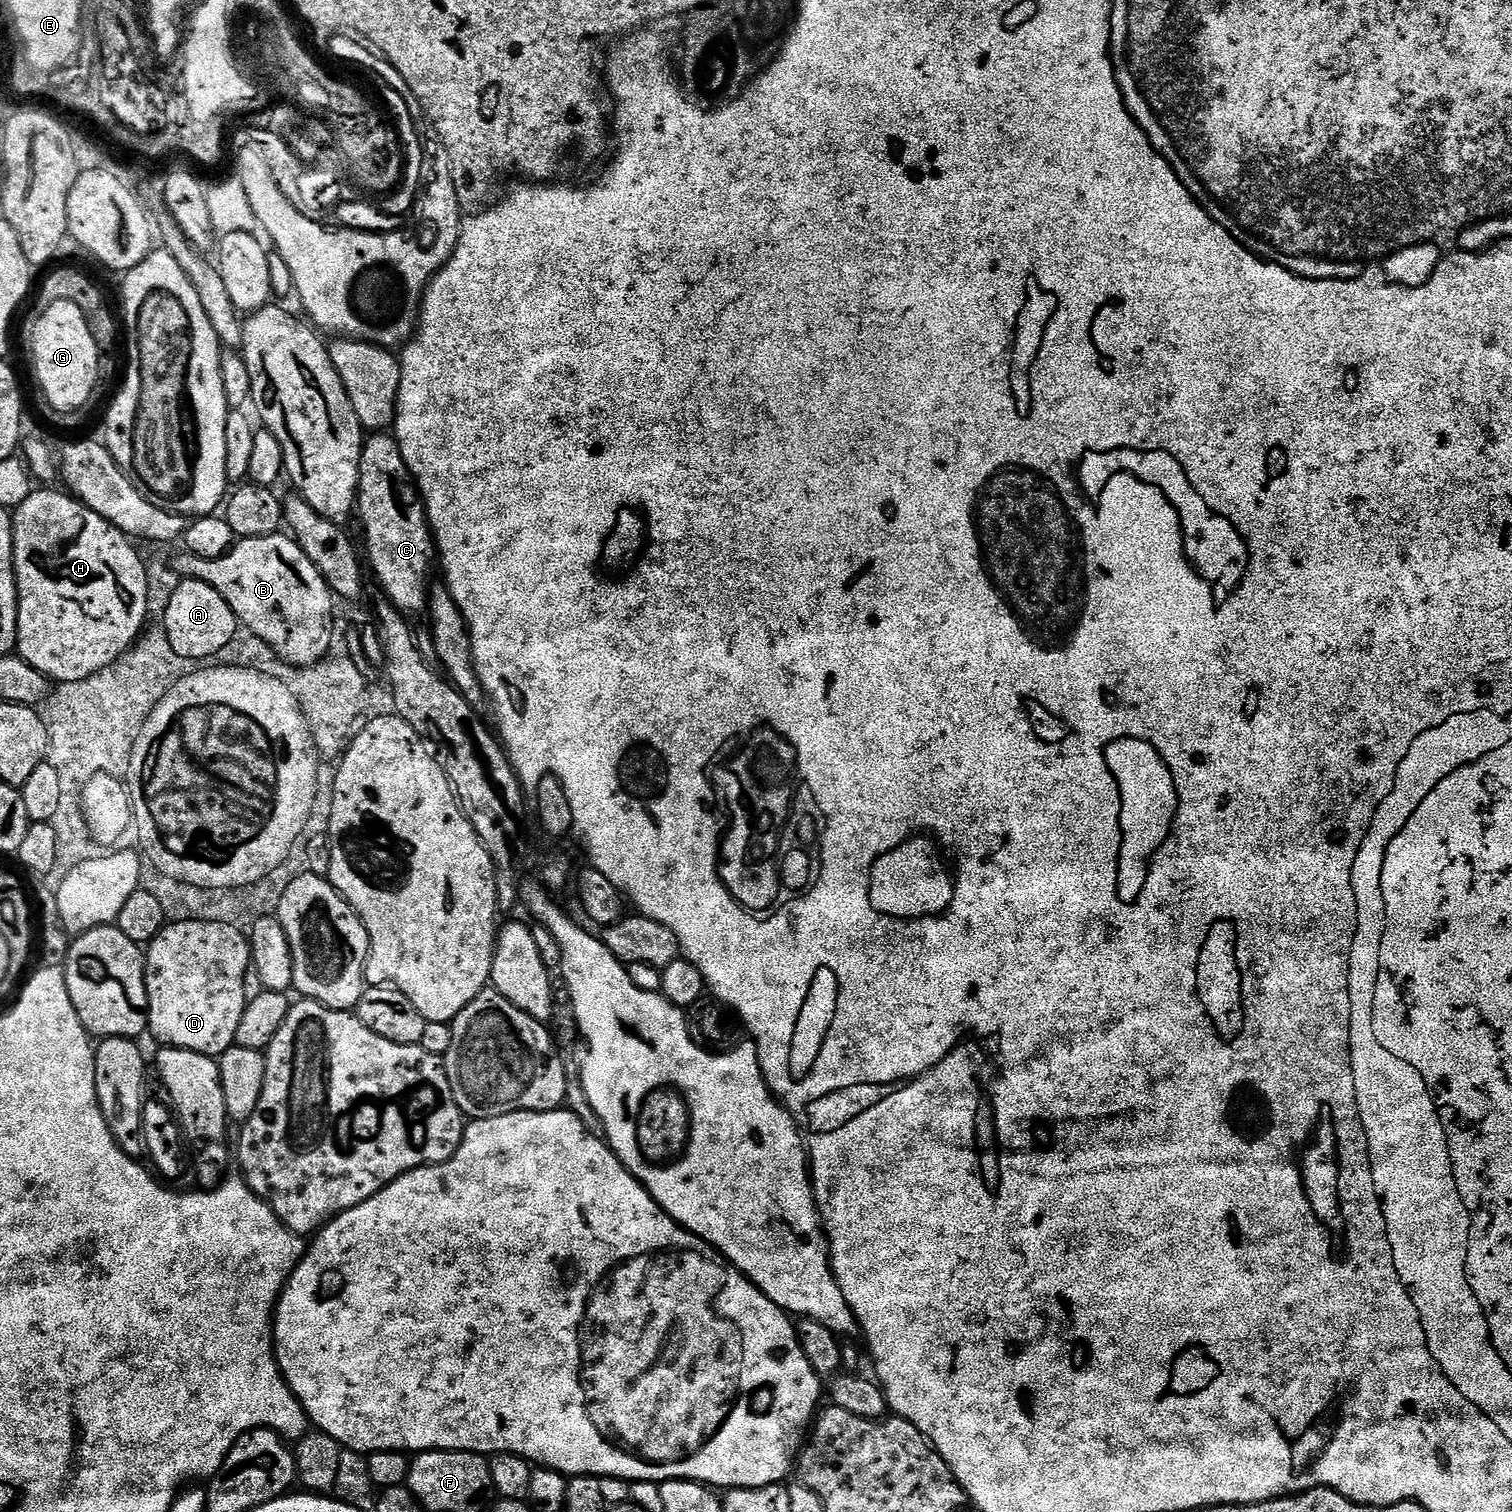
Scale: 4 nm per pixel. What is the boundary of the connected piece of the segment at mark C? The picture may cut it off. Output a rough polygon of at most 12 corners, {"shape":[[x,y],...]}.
{"shape":[[395,435],[360,459],[358,520],[379,587],[428,607],[438,551]]}

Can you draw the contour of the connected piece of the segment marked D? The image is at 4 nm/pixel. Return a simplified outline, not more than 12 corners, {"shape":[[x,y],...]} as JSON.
{"shape":[[169,923],[147,945],[148,1032],[220,1057],[246,1003],[250,940]]}

